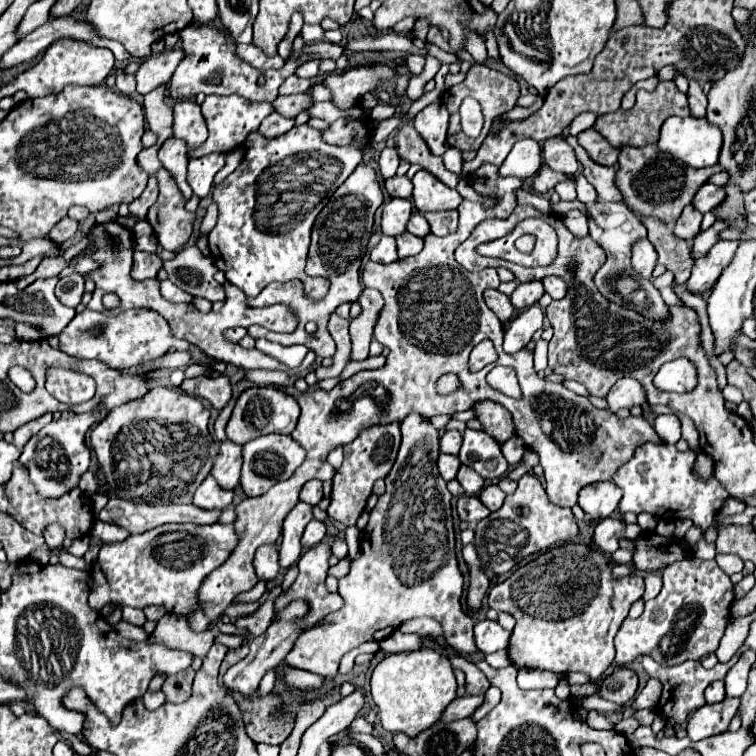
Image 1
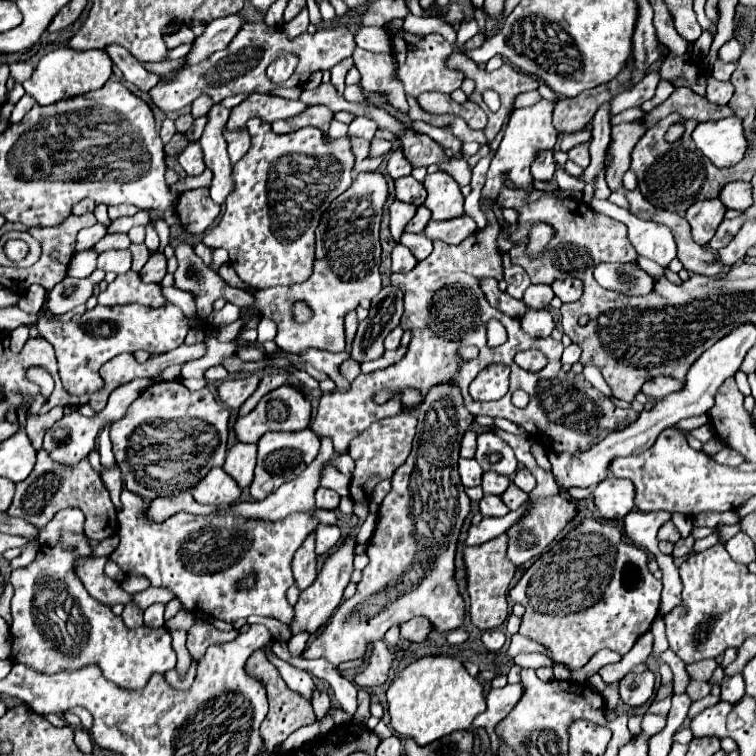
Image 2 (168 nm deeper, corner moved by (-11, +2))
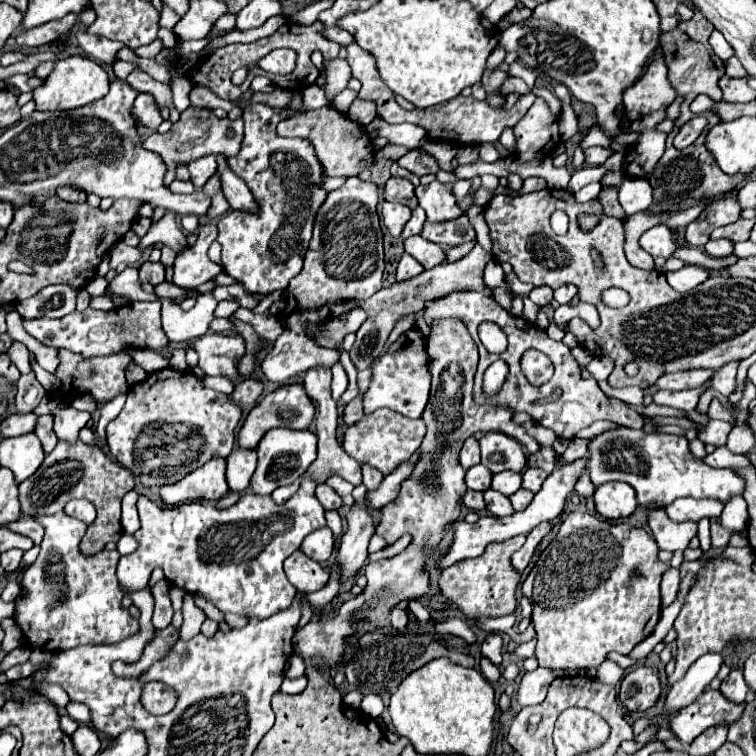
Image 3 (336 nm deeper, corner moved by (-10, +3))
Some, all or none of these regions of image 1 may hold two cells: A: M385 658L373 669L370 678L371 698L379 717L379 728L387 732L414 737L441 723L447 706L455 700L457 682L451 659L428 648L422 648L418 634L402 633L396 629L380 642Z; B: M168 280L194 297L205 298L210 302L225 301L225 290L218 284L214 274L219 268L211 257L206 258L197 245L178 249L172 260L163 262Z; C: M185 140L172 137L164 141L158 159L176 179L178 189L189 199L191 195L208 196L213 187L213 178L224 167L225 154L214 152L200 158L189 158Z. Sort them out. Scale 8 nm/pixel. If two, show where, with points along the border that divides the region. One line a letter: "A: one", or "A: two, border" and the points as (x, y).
A: two, border (421, 648), (403, 651), (385, 654)
B: one
C: two, border (191, 158), (186, 167), (186, 180), (193, 194)

